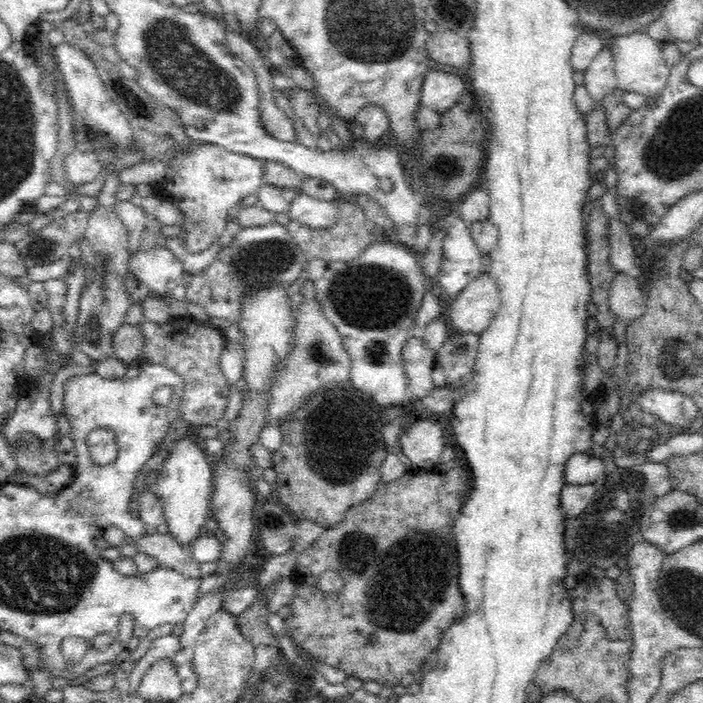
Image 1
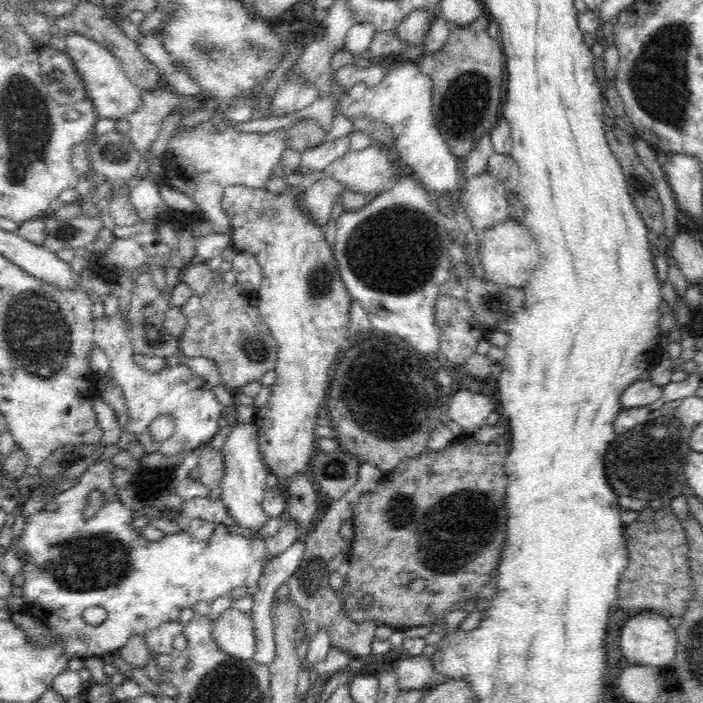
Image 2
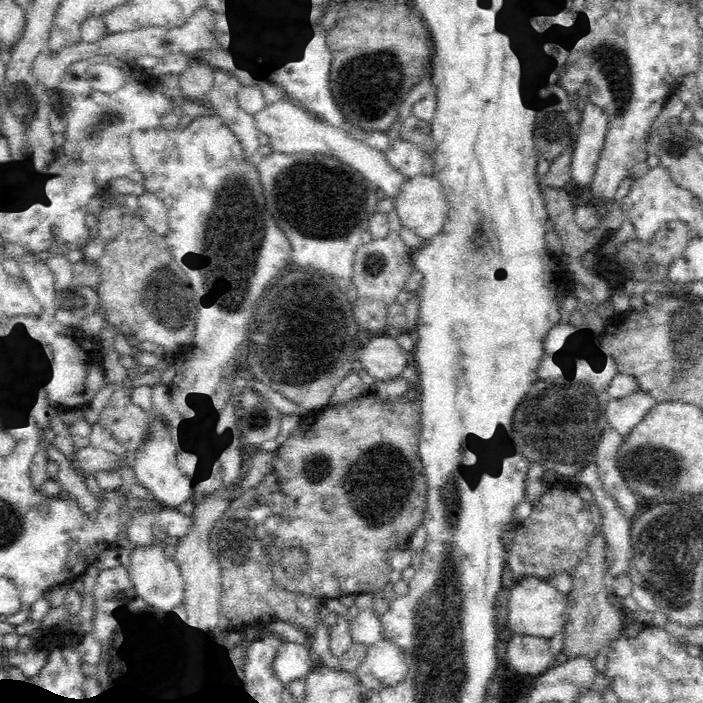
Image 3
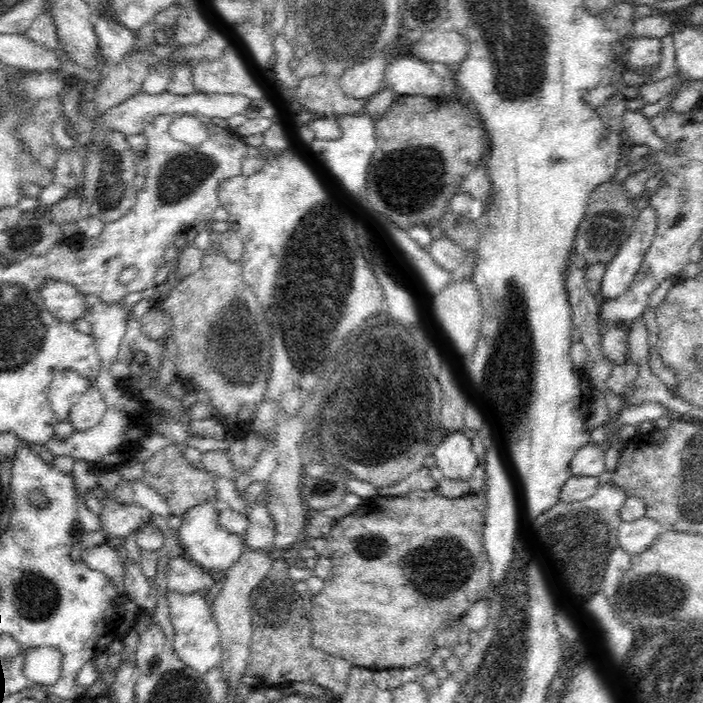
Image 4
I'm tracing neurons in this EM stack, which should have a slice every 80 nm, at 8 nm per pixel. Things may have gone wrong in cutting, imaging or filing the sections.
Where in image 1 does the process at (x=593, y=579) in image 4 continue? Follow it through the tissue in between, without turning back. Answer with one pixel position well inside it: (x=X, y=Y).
(x=610, y=527)

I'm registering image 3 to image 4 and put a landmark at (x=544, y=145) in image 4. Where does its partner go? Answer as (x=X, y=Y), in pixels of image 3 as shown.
(x=482, y=44)

